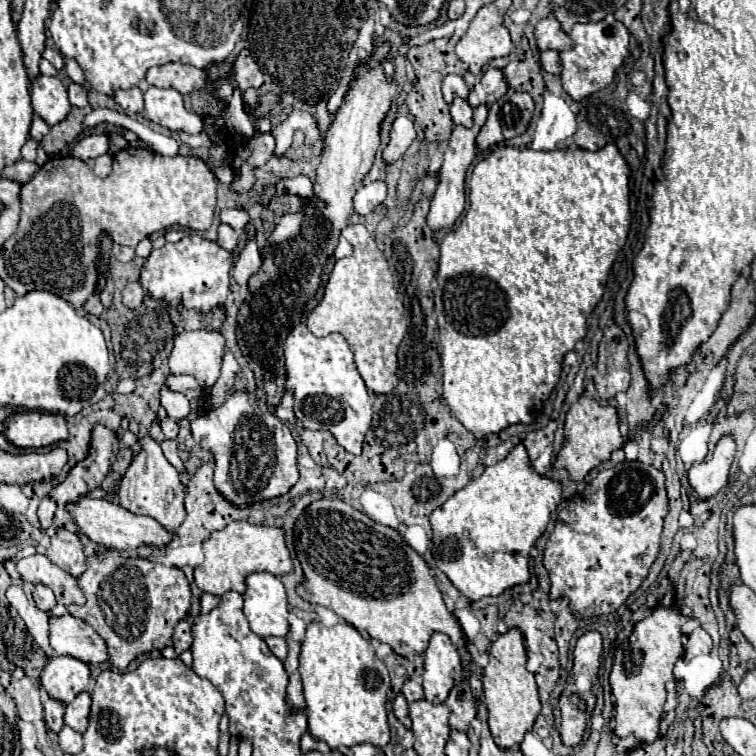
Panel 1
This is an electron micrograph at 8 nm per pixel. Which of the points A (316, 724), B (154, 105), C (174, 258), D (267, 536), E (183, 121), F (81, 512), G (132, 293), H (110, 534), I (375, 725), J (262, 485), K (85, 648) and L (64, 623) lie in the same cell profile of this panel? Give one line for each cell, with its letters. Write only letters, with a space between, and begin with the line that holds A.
A I
B E
C
D
F H
G
J
K L

